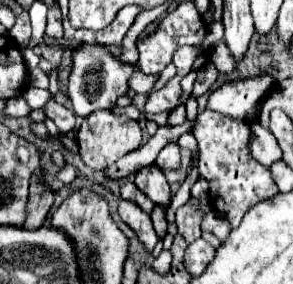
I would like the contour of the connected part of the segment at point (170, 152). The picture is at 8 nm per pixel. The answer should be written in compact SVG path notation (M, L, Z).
M167 145L157 155L155 165L161 171L179 171L181 169L181 157L179 157L179 145Z

